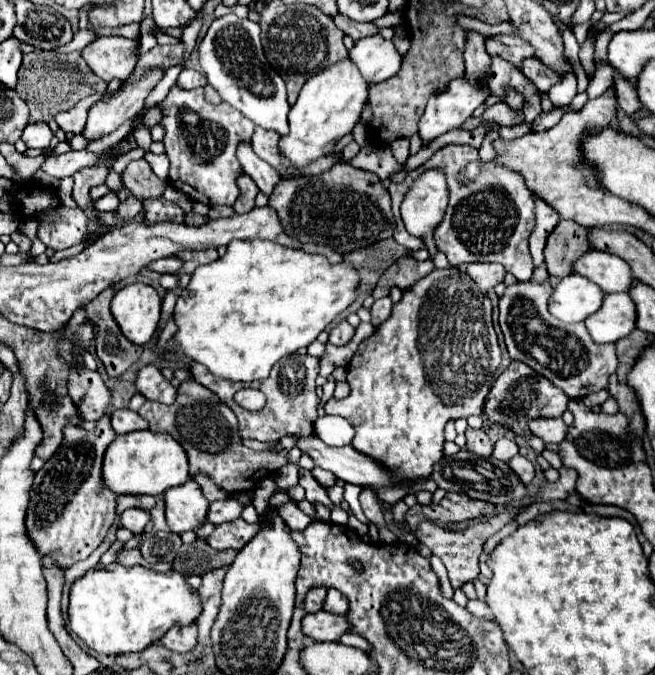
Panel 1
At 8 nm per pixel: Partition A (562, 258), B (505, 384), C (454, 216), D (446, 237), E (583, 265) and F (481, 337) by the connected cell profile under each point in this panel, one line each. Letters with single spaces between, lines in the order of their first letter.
A
B
C D
E
F

